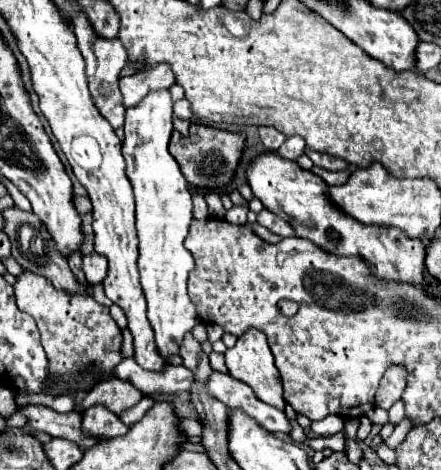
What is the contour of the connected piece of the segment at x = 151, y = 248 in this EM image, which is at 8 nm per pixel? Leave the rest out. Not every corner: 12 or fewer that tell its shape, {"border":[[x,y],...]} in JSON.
{"border":[[173,102],[125,114],[139,274],[159,354],[199,322],[183,246],[191,192],[169,154]]}

